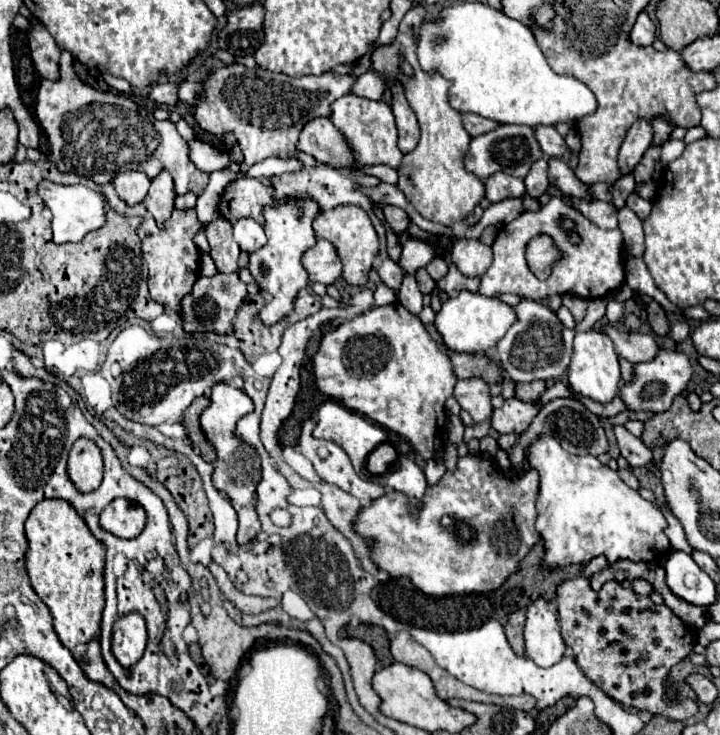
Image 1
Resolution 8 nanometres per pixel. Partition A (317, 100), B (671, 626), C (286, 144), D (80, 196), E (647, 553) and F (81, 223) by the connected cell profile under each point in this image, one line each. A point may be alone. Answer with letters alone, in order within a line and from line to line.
A C
B
D F
E

